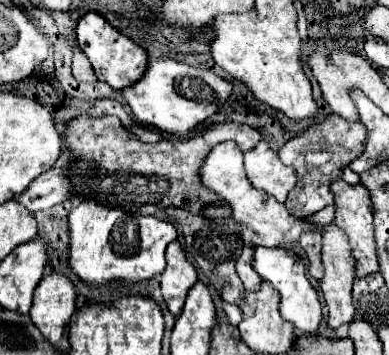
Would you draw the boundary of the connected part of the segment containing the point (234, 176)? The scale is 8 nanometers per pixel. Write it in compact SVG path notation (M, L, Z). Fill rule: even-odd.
M233 141L217 145L209 157L205 159L205 165L201 167L201 181L207 189L213 189L219 197L225 197L233 209L233 219L241 225L243 231L243 243L249 247L283 247L289 243L295 243L303 233L319 233L323 235L323 227L311 223L309 219L295 217L287 211L285 205L273 201L273 197L265 197L265 193L257 193L253 185L249 185L245 171L243 171L243 153L237 151Z

